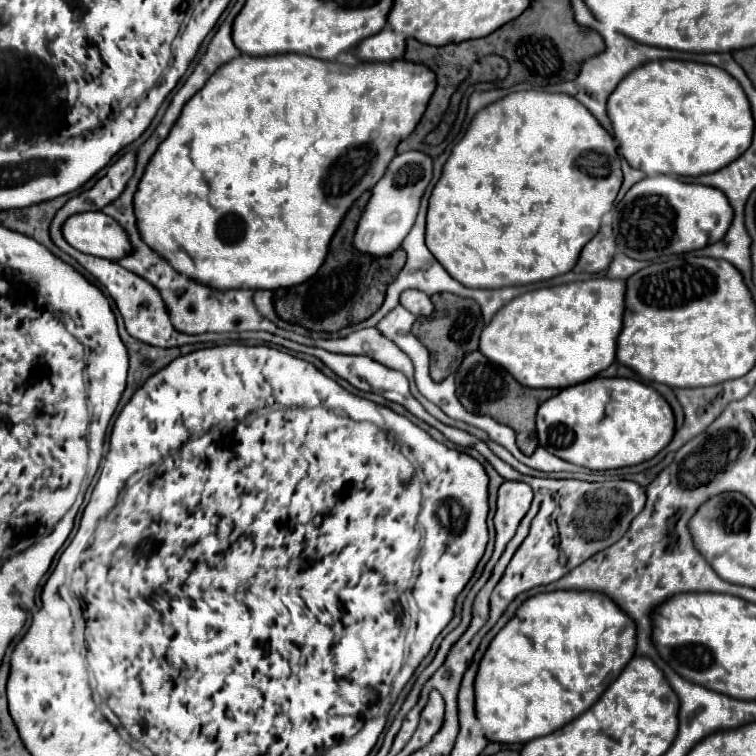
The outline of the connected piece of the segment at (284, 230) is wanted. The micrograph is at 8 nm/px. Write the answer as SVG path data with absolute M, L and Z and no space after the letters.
M239 55L235 57L233 61L221 65L221 69L217 69L217 73L213 73L213 77L209 77L209 81L205 83L205 87L201 91L197 91L183 107L181 115L179 115L179 121L173 125L173 129L169 131L169 135L165 137L165 141L157 147L157 151L153 153L149 165L145 167L145 173L139 181L139 187L137 187L137 193L133 197L133 211L137 213L137 227L141 229L141 239L147 243L147 245L153 245L153 249L157 249L157 253L161 253L161 257L167 257L169 265L173 265L173 269L177 269L179 273L185 273L185 277L193 277L193 281L201 281L201 285L209 285L211 289L221 289L221 291L229 291L229 289L251 289L251 291L257 291L257 289L281 289L281 287L295 287L295 285L301 285L305 283L309 277L313 277L317 273L317 269L321 267L321 261L325 259L325 253L327 253L327 247L329 247L329 241L333 237L333 233L337 231L343 215L347 213L347 209L351 207L351 203L355 199L361 197L363 191L371 189L379 179L381 175L385 173L389 161L395 157L395 147L411 135L411 131L415 129L415 125L419 123L425 107L427 107L427 101L429 97L433 95L435 91L435 73L431 69L427 69L425 65L417 65L417 63L409 63L409 61L391 61L391 63L357 63L355 67L349 67L349 65L339 65L339 63L333 63L333 61L321 61L321 59L315 59L315 57L307 57L307 55L273 55L273 57L249 57L249 55Z

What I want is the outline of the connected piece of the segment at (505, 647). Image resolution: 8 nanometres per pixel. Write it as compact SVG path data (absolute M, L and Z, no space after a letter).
M553 591L553 593L543 593L543 595L535 595L535 597L527 599L517 609L515 617L489 643L489 647L479 663L477 677L475 677L475 713L477 713L477 721L481 721L487 741L491 741L491 743L527 743L535 737L543 737L543 735L549 735L549 733L565 727L569 721L579 717L585 709L589 709L603 695L603 691L619 677L623 667L633 659L633 651L635 651L635 623L609 597L605 597L601 593Z

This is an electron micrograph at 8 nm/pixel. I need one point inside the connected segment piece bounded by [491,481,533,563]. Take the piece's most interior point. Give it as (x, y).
(514, 499)

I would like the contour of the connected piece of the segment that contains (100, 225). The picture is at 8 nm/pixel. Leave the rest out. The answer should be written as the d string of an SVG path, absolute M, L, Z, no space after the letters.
M101 211L77 213L63 223L61 231L65 241L85 255L117 261L131 251L123 227Z

